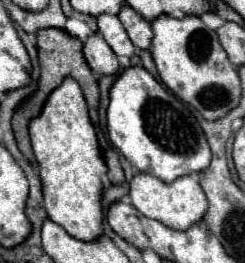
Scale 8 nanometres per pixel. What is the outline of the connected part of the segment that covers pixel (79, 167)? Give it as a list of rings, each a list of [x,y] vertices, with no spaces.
[[[70,77],[54,89],[42,115],[30,121],[30,139],[40,163],[44,207],[48,217],[78,241],[94,241],[102,235],[102,175],[108,171],[94,125],[88,117],[86,99],[78,83]]]

